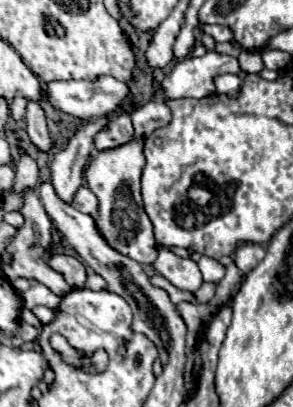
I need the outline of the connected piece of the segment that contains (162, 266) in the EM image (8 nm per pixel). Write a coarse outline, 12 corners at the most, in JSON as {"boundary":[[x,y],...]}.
{"boundary":[[170,249],[158,251],[152,269],[184,291],[202,285],[202,273],[192,259]]}

